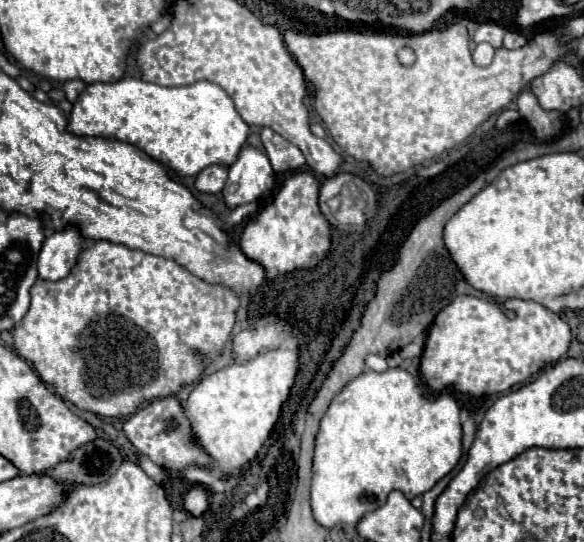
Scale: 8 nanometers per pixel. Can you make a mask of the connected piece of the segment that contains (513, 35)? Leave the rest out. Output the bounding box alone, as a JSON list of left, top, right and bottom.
[504,32,528,50]

